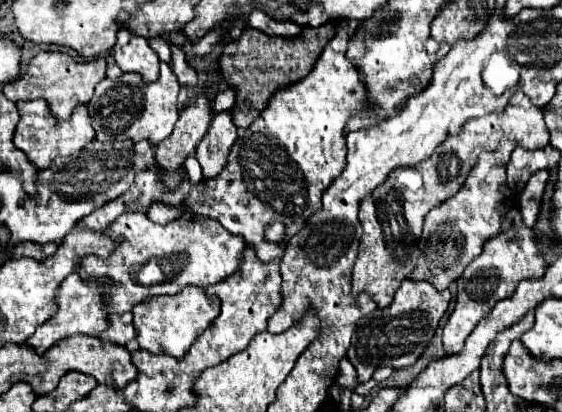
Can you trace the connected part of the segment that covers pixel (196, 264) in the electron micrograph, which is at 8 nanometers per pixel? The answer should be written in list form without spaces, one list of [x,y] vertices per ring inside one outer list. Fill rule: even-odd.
[[[124,213],[108,229],[110,237],[122,235],[124,243],[120,243],[108,259],[86,257],[76,269],[84,279],[108,275],[114,281],[114,293],[108,301],[108,313],[132,311],[136,303],[144,301],[150,295],[174,295],[186,285],[198,285],[206,289],[222,281],[222,277],[228,277],[230,273],[236,273],[240,269],[242,253],[246,247],[242,235],[228,233],[228,229],[224,229],[224,225],[218,225],[218,221],[214,219],[190,213],[184,213],[182,217],[166,225],[156,225],[142,213]],[[150,259],[156,259],[162,267],[164,281],[156,285],[142,285],[138,283],[138,271]]]

